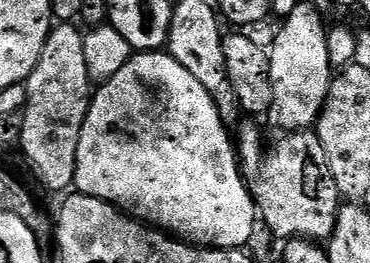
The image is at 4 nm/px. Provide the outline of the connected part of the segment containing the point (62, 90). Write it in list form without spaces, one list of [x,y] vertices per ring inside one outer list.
[[[60,23],[49,32],[42,55],[26,82],[28,102],[22,108],[24,122],[18,142],[19,148],[24,148],[24,157],[32,164],[37,179],[50,192],[60,194],[73,188],[78,139],[94,93],[94,82],[86,67],[84,33],[76,27],[72,23]]]

